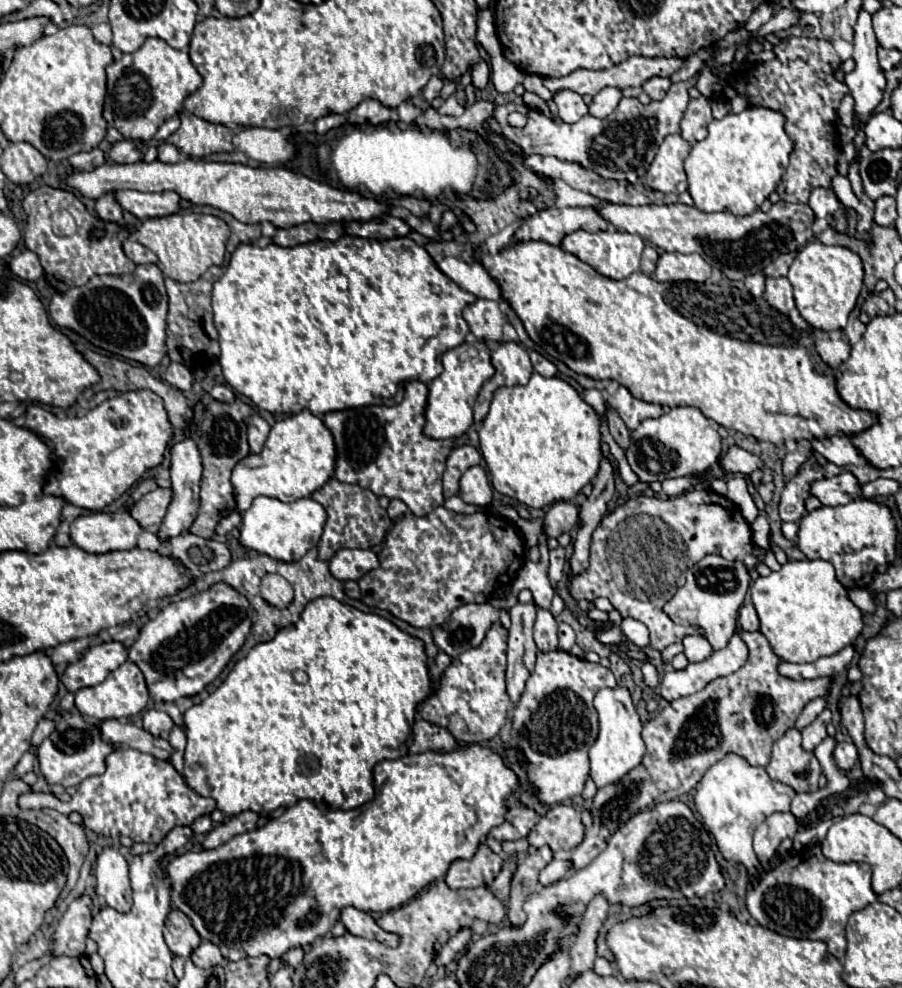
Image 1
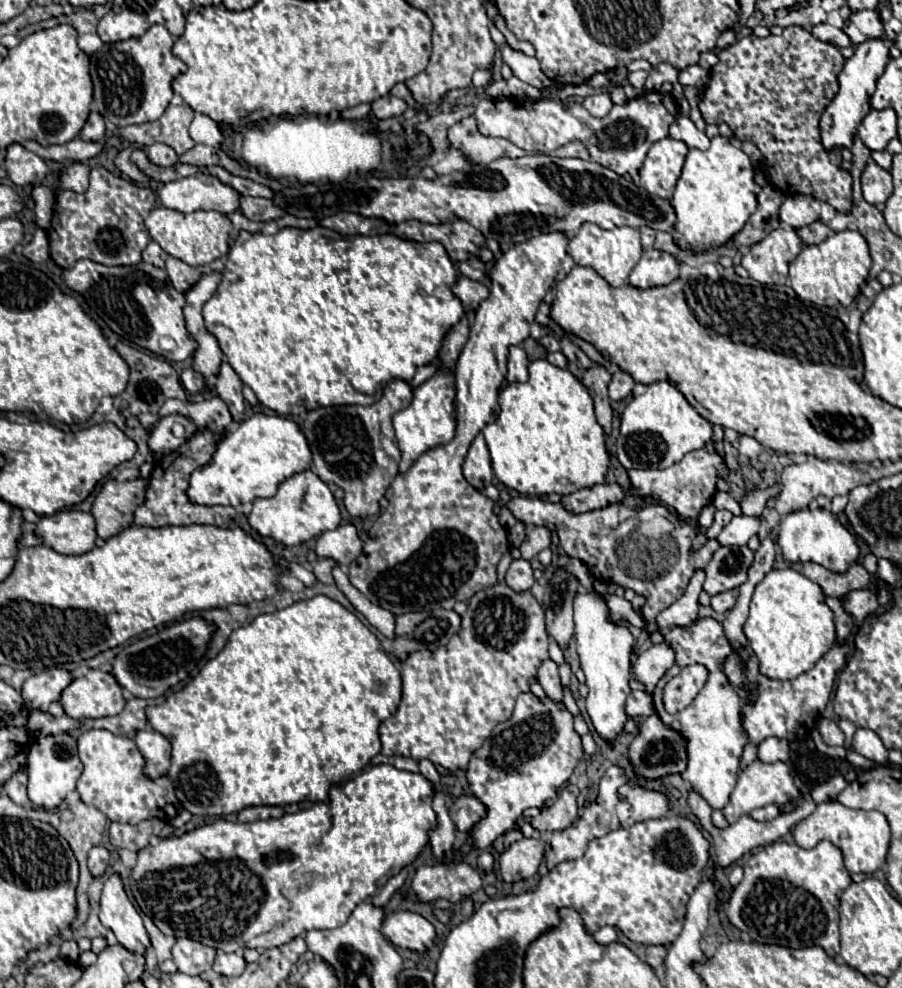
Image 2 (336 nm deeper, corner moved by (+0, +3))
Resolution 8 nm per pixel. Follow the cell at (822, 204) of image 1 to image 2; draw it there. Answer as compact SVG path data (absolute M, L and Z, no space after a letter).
M804 194L788 196L782 202L778 216L780 216L780 222L794 228L802 228L802 226L808 226L810 222L820 220L820 202L814 196L804 196Z

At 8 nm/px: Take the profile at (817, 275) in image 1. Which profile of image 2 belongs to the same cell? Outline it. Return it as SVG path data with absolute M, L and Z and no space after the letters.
M834 232L824 242L804 248L790 262L790 286L800 300L818 306L834 306L836 302L850 306L850 302L859 295L861 287L868 280L870 266L872 258L868 252L868 244L860 232Z

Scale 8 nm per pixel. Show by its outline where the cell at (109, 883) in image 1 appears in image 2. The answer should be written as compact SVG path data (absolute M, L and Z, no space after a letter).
M120 876L106 880L100 900L100 920L104 928L110 928L120 946L132 954L146 954L150 948L150 936L142 924L140 914L128 900Z

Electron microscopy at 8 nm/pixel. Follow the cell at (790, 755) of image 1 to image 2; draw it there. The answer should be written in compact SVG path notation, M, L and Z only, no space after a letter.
M754 760L746 770L740 772L736 788L730 794L730 802L722 808L722 812L724 812L724 818L728 820L728 824L734 824L742 814L750 814L752 810L768 806L768 804L784 806L786 802L794 800L798 794L800 794L800 786L796 786L796 782L794 782L790 764L784 764L784 762L764 764L760 760Z

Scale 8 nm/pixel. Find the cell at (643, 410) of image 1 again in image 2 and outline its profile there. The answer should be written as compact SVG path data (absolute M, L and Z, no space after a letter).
M618 370L612 374L612 380L608 384L608 396L610 400L624 400L628 394L632 394L632 388L634 388L634 380L630 374Z

